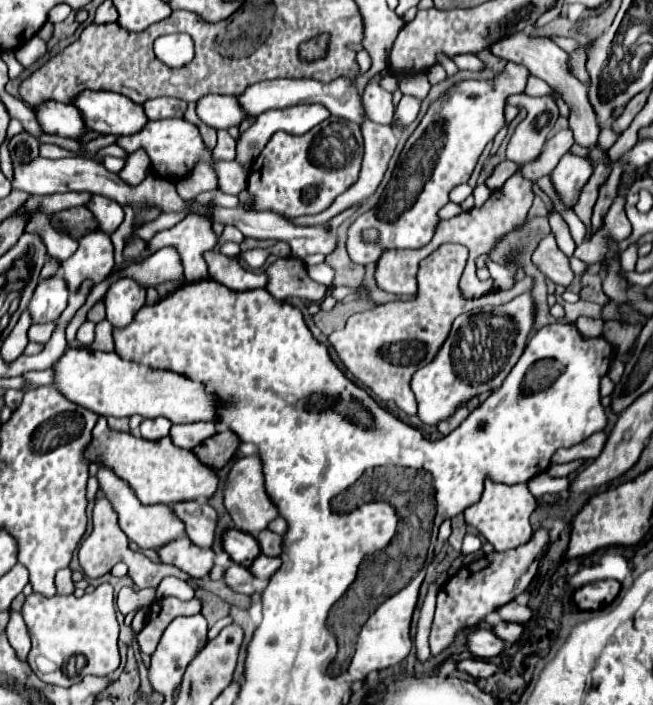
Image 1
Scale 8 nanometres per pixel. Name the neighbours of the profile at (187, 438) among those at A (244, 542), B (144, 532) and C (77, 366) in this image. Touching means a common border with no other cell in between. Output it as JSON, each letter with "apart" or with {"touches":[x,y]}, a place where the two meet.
{"A":"apart","B":"apart","C":{"touches":[193,421]}}

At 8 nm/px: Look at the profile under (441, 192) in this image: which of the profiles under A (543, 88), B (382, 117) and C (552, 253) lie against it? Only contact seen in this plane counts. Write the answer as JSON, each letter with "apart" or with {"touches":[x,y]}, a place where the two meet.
{"A":{"touches":[526,83]},"B":"apart","C":"apart"}

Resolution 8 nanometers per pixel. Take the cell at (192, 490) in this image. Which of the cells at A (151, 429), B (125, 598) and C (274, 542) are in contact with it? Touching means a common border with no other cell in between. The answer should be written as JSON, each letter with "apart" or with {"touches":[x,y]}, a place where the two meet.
{"A":{"touches":[150,439]},"B":"apart","C":"apart"}

